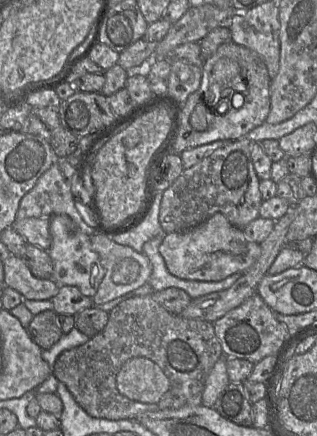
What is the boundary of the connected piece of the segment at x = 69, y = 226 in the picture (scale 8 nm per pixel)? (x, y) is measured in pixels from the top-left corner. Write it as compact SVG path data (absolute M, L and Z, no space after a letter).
M66 214L50 217L50 233L52 244L48 253L53 262L52 278L60 286L77 286L84 295L93 298L105 276L105 268L99 254L92 247L91 234L82 230Z

